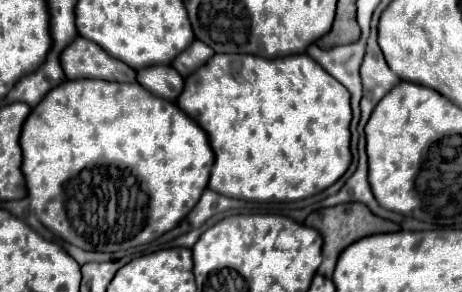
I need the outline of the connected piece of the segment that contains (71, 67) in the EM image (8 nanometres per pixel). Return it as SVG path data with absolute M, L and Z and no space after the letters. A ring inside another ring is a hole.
M76 37L62 53L62 69L68 79L80 77L100 77L104 81L136 81L136 71L124 61L104 53L100 45Z

